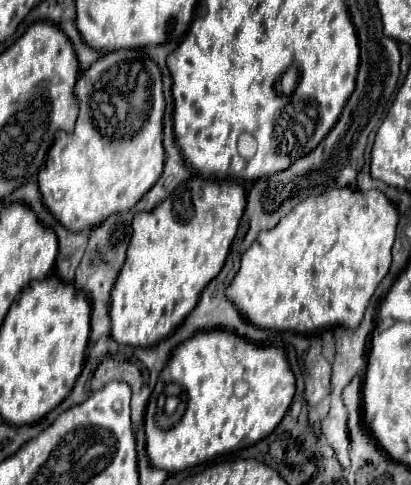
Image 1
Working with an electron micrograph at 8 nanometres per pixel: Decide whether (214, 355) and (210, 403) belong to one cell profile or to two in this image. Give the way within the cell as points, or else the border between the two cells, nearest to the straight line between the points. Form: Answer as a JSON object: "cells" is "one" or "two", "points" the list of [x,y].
{"cells":"one","points":[[211,386]]}

